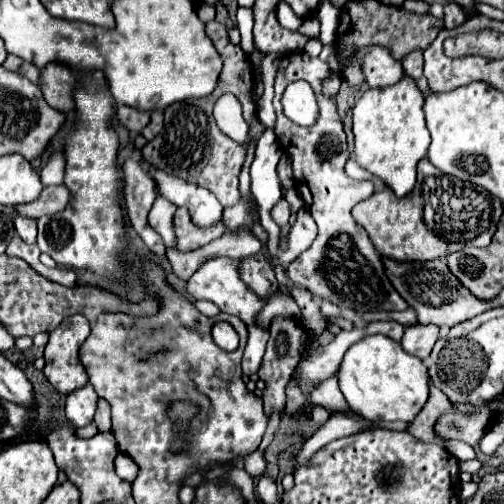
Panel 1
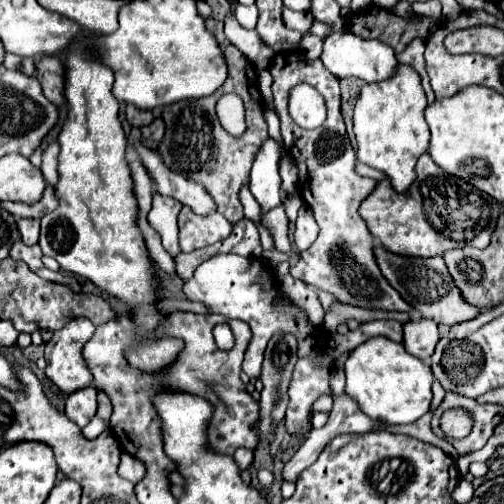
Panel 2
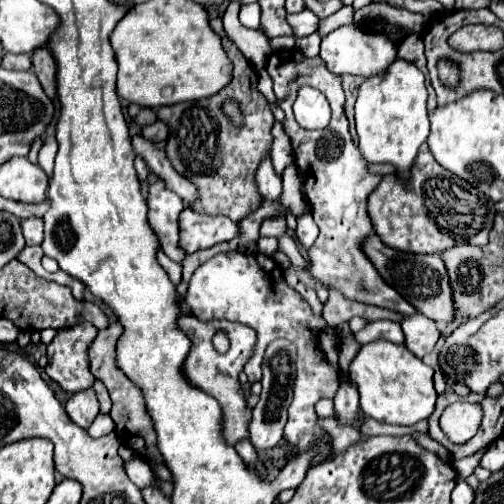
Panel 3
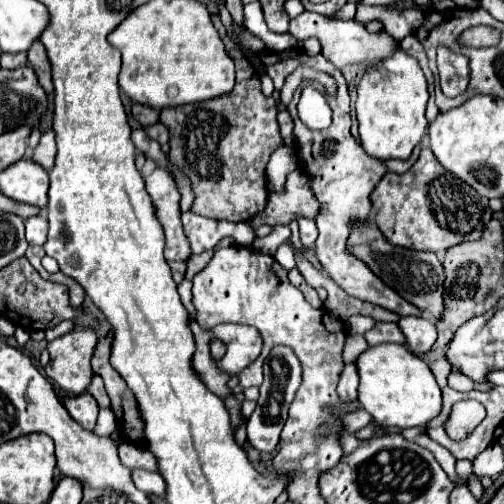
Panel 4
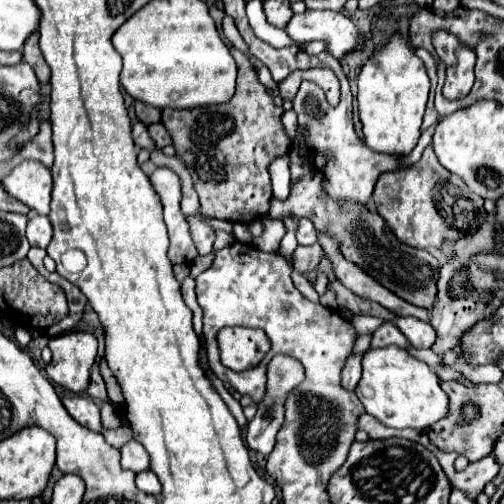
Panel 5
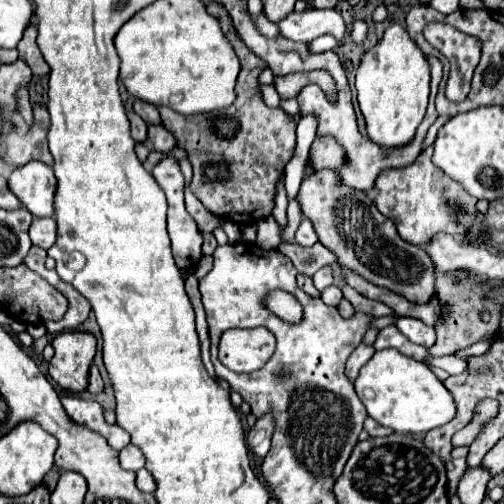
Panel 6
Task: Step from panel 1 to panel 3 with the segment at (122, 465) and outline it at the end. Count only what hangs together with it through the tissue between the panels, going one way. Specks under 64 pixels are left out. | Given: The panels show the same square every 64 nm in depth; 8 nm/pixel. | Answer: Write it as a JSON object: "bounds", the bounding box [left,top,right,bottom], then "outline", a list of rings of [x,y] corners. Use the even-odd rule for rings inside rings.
{"bounds":[124,460,154,488],"outline":[[[128,460],[124,462],[124,472],[126,476],[138,486],[138,488],[144,488],[144,486],[150,486],[154,484],[154,474],[150,470],[150,466],[144,462],[144,460]]]}

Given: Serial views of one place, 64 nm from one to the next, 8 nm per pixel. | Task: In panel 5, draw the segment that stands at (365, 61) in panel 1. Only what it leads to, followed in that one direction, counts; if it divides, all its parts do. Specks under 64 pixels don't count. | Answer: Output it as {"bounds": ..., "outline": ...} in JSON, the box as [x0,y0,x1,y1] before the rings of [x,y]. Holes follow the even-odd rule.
{"bounds":[284,10,368,60],"outline":[[[306,10],[302,14],[294,14],[284,30],[292,40],[300,44],[312,40],[326,42],[328,54],[336,60],[356,52],[356,46],[362,46],[368,40],[366,34],[362,34],[348,16],[328,10]]]}

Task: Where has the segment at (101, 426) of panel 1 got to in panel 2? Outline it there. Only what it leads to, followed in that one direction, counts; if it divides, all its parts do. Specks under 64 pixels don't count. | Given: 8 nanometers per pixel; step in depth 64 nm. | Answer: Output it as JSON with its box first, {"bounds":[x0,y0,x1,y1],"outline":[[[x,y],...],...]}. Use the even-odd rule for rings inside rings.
{"bounds":[96,392,112,420],"outline":[[[98,392],[98,414],[96,416],[102,420],[108,420],[110,414],[112,414],[112,404],[110,404],[108,396],[104,392]]]}

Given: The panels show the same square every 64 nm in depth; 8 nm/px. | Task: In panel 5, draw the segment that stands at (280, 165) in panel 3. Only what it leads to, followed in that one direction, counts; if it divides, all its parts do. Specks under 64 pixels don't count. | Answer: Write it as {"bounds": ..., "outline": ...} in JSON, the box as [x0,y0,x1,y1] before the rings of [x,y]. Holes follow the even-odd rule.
{"bounds":[270,154,290,198],"outline":[[[284,154],[270,164],[270,178],[272,178],[274,196],[276,198],[288,196],[290,192],[290,154]]]}

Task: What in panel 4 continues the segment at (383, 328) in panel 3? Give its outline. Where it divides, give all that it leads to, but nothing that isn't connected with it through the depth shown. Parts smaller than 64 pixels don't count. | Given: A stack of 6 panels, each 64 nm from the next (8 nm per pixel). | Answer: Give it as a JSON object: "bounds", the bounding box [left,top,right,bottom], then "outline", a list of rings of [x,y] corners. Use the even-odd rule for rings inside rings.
{"bounds":[364,322,404,346],"outline":[[[376,322],[372,330],[368,330],[364,334],[368,346],[376,346],[382,342],[396,342],[396,344],[404,344],[404,334],[398,328],[398,324],[392,322]]]}

